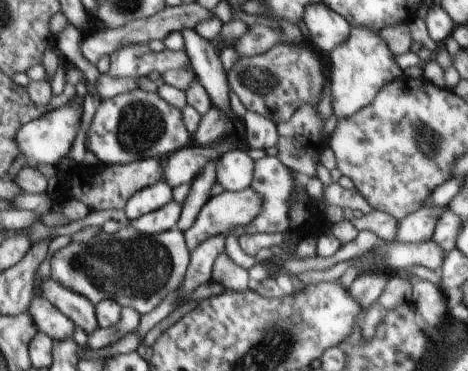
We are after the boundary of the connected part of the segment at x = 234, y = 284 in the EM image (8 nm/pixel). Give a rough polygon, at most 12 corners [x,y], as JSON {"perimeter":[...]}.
{"perimeter":[[225,251],[215,259],[211,279],[226,290],[253,288],[248,270]]}

